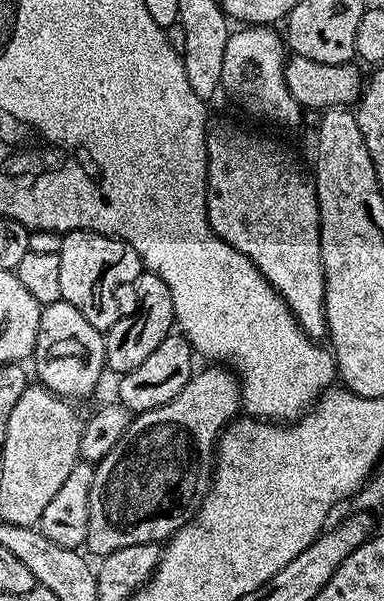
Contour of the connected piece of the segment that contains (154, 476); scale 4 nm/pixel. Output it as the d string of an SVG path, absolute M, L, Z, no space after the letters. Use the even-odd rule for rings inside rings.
M224 367L204 368L208 369L201 373L200 370L193 372L186 387L182 387L182 391L178 391L170 403L135 414L130 427L126 427L126 435L114 443L110 455L95 462L94 483L90 487L90 527L86 531L89 554L97 553L97 558L103 559L107 553L122 547L167 542L196 514L201 499L208 494L208 486L212 483L216 442L242 409L240 382L235 373ZM188 441L196 441L196 481L188 474L188 464L192 461L188 454Z

